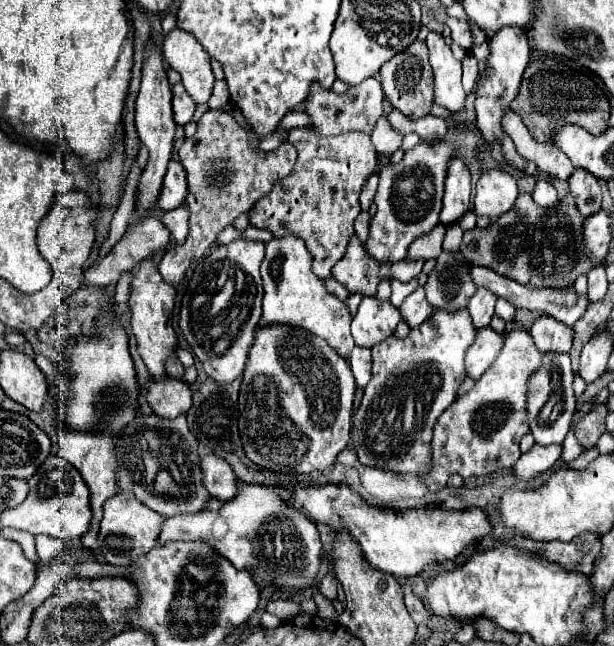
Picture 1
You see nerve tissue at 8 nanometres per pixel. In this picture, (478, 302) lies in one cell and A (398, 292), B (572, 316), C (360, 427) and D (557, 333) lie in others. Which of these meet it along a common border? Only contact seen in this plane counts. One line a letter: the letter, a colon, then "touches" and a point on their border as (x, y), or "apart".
A: apart
B: touches (489, 290)
C: touches (471, 318)
D: apart

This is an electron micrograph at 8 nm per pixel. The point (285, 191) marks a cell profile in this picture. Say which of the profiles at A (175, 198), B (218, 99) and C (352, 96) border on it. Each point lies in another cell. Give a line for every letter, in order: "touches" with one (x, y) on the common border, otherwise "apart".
A: apart
B: apart
C: touches (337, 134)

